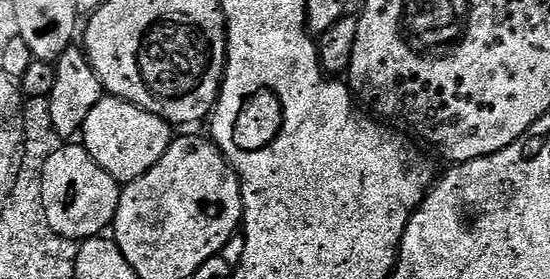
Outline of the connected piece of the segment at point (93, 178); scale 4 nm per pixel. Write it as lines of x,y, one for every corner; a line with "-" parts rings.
66,142
53,149
44,162
42,175
42,201
48,218
48,226
64,238
75,242
94,240
109,229
120,206
122,188
90,157
81,143

